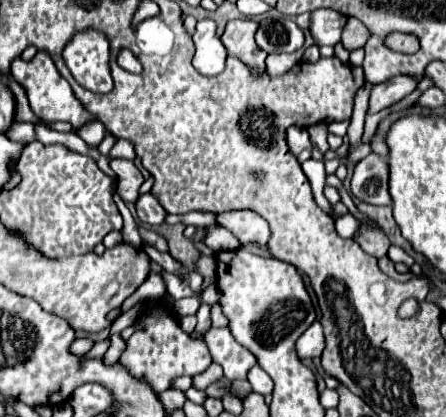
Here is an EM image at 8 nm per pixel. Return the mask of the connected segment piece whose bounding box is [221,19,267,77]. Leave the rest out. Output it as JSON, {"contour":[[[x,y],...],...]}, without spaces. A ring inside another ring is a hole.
{"contour":[[[233,19],[225,25],[221,35],[221,43],[227,49],[229,57],[239,57],[257,77],[265,71],[265,57],[267,53],[261,51],[253,39],[257,23],[251,19]]]}

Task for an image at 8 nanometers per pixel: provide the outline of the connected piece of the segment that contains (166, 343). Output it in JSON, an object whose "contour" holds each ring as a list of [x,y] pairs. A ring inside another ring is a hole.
{"contour":[[[155,303],[147,313],[143,313],[137,327],[139,331],[127,341],[127,351],[121,355],[121,365],[125,365],[133,377],[147,379],[155,391],[167,391],[173,379],[181,375],[193,377],[211,365],[211,355],[203,339],[187,335],[179,327],[175,313],[171,313],[165,303]]]}

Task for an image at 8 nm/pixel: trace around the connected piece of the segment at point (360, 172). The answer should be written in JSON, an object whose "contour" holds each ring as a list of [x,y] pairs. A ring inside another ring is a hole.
{"contour":[[[371,153],[359,161],[351,177],[351,193],[365,203],[391,205],[387,161],[383,161],[377,153]]]}

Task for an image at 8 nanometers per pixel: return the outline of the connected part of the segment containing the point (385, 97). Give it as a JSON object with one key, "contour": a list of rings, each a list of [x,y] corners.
{"contour":[[[397,75],[391,81],[375,85],[371,91],[371,101],[369,101],[367,113],[373,115],[385,107],[391,107],[393,103],[397,103],[403,97],[407,97],[409,93],[413,93],[415,87],[417,87],[417,81],[413,81],[413,77],[409,77],[409,75]]]}

